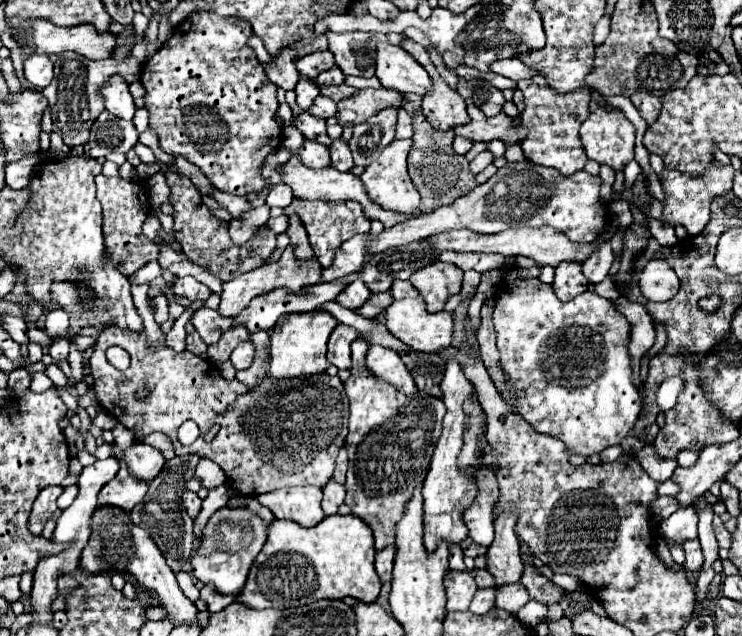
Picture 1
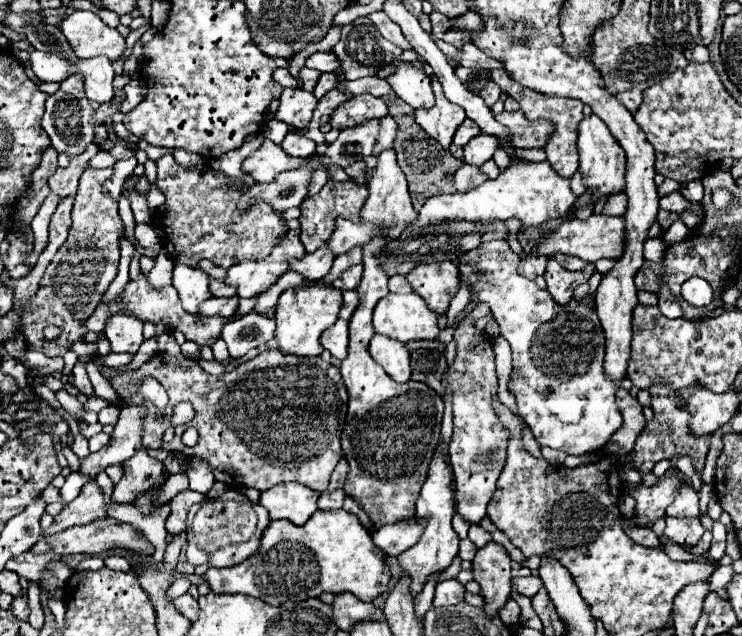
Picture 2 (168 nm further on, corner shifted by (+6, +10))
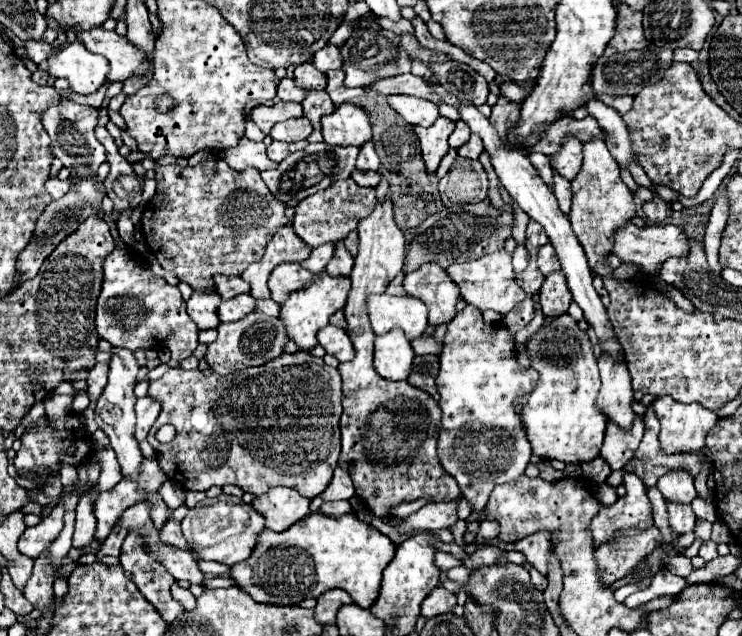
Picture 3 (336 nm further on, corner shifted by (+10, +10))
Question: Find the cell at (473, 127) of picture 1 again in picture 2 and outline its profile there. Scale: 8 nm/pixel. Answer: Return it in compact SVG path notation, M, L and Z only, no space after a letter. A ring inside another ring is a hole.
M502 111L498 115L498 121L512 131L510 143L522 149L544 149L554 131L554 125L550 121L544 119L528 121L520 111L516 113Z

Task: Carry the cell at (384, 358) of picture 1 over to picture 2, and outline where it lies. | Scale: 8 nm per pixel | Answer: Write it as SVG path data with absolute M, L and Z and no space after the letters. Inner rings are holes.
M374 335L370 341L370 353L376 363L384 367L384 371L398 383L410 381L412 369L410 369L410 351L404 343L384 337L384 335Z

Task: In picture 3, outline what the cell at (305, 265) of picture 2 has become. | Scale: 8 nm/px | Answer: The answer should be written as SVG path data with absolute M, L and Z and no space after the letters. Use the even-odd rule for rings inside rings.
M280 263L268 281L268 287L272 291L272 299L280 305L288 299L290 291L304 289L314 279L314 273L304 269L300 263Z

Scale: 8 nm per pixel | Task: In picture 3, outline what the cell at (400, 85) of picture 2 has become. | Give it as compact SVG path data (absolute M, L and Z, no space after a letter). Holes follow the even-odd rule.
M390 95L388 103L410 125L430 127L436 121L436 117L438 117L438 107L432 101L422 99L422 97L414 97L414 95Z

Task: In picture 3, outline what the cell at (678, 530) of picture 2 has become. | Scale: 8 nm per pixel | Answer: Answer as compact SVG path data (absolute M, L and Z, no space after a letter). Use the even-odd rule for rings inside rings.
M668 505L668 523L676 535L694 531L696 515L690 505Z

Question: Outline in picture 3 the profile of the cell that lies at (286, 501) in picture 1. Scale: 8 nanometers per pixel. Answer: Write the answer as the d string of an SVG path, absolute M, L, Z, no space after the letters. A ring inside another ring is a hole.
M272 487L268 493L256 497L252 507L264 515L266 527L274 531L284 531L310 515L310 499L290 487Z

